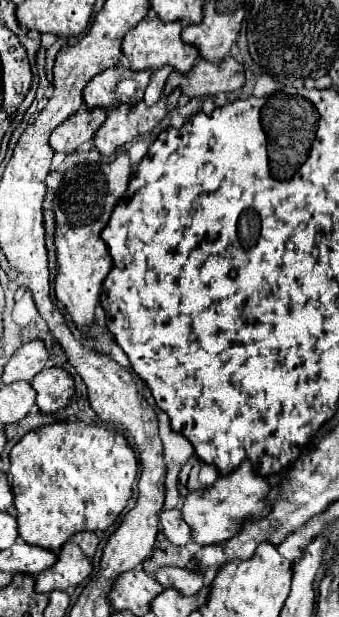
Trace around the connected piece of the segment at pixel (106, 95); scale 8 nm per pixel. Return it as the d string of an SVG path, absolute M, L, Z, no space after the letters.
M111 67L107 71L103 71L99 77L91 79L89 85L85 87L83 91L83 101L87 105L87 109L95 109L95 107L103 107L103 109L109 109L113 107L113 101L115 101L115 95L113 95L113 87L117 81L121 79L135 79L139 85L141 85L141 95L145 91L145 87L149 85L149 77L151 77L151 71L141 71L141 73L133 73L131 69L127 67Z

